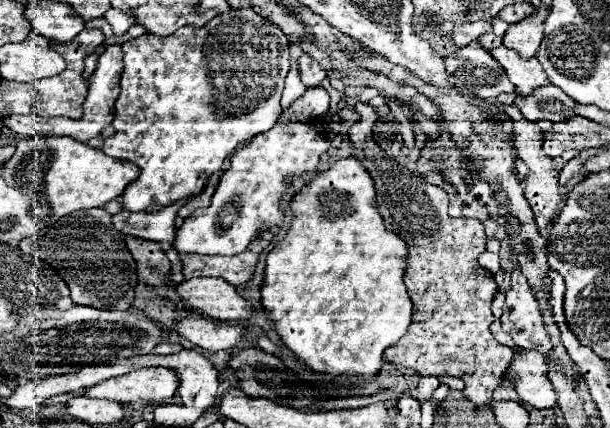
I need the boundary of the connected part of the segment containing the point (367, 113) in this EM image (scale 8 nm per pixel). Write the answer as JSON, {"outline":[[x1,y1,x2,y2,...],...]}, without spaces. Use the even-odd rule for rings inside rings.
{"outline":[[356,104,354,110,360,114,360,124,362,124,362,126,372,126,372,124,378,120,374,108,368,106,368,104]]}

